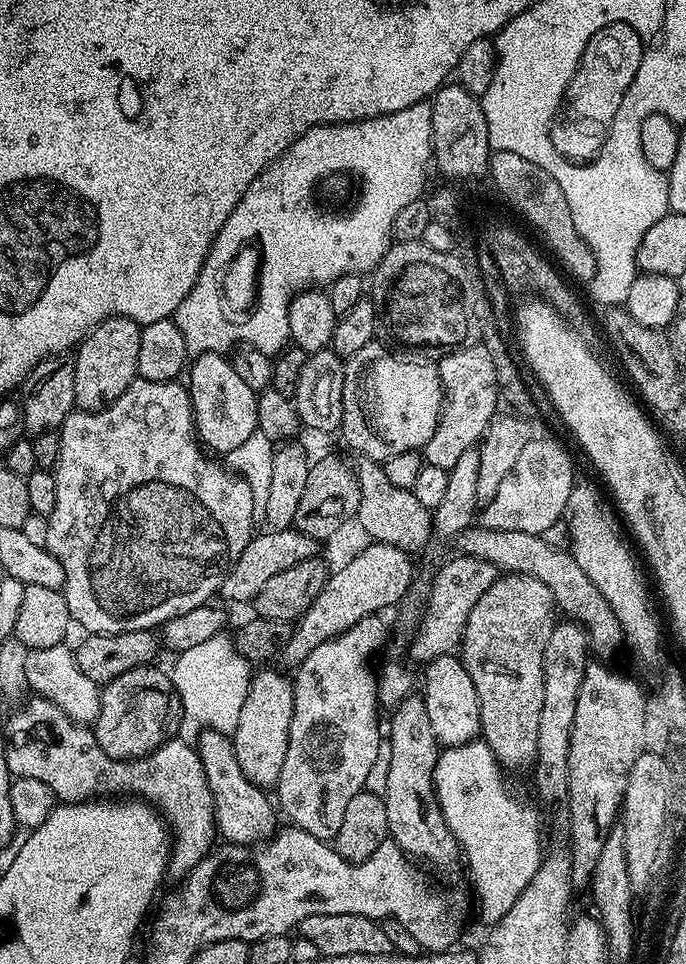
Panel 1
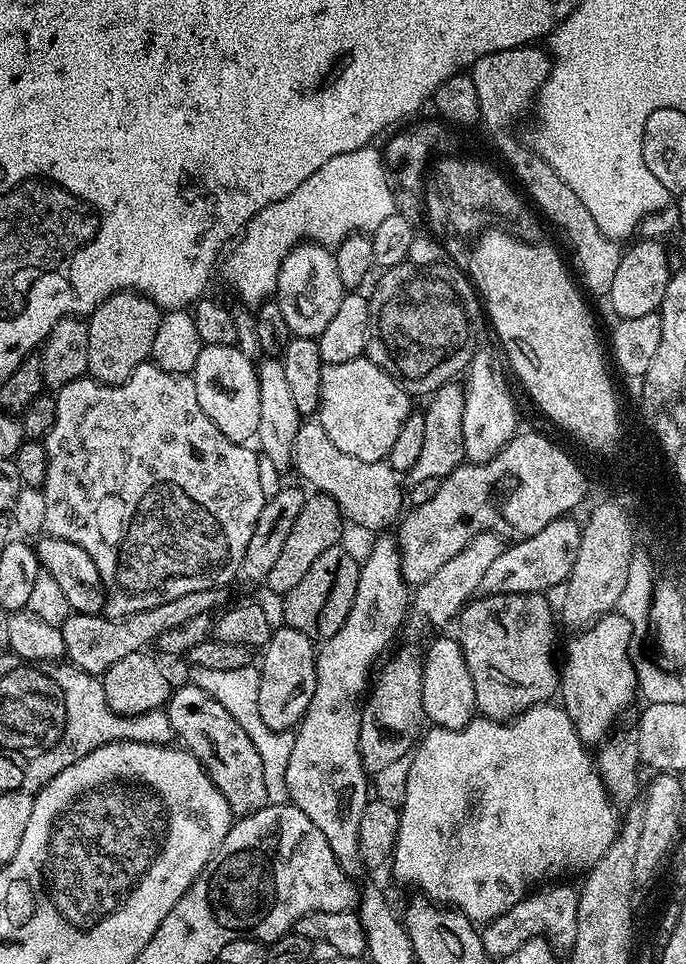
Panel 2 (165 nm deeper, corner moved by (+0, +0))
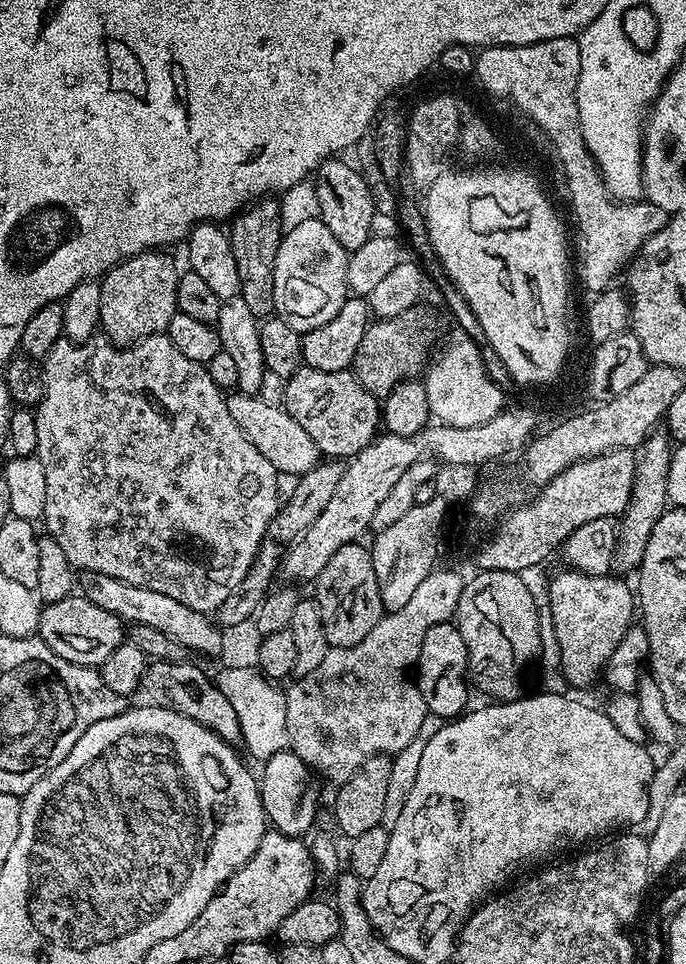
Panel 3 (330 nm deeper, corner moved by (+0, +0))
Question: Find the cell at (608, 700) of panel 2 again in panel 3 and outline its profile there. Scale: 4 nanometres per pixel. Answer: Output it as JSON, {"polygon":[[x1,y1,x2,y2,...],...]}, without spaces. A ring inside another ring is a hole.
{"polygon":[[563,570,548,584,548,600,546,607,550,610,554,622,556,635,556,651,560,658,559,671,576,688,588,688,595,680,601,679,604,664,614,654,614,646,622,640,628,628,633,627,634,613,638,604,634,599,634,592,627,588,620,580,615,580,615,575,591,576,585,572]]}

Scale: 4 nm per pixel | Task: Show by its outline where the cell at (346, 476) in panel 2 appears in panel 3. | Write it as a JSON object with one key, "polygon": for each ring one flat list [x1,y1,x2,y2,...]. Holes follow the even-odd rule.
{"polygon":[[232,395,227,397,230,418,238,422,238,430,242,430,242,434,246,434,246,438,250,438,254,446,258,446,258,451,276,467,277,473,284,475,285,472,286,475,292,476,291,478,299,478,321,463,322,453,318,446,314,446,310,434,306,434,306,430,302,430,302,426,294,422,294,418,283,406,260,400,259,395]]}

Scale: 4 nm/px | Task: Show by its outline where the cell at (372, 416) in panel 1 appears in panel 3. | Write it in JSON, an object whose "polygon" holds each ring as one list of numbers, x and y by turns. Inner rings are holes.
{"polygon":[[302,366,283,385,282,406,310,434,328,458,351,458,368,447,382,428,382,404,356,381,351,371,327,372]]}

